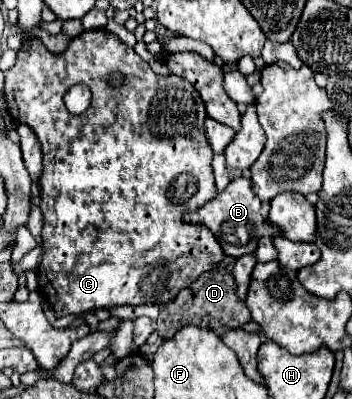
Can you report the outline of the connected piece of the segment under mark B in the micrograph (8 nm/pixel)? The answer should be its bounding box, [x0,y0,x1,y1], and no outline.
[183,177,277,259]

